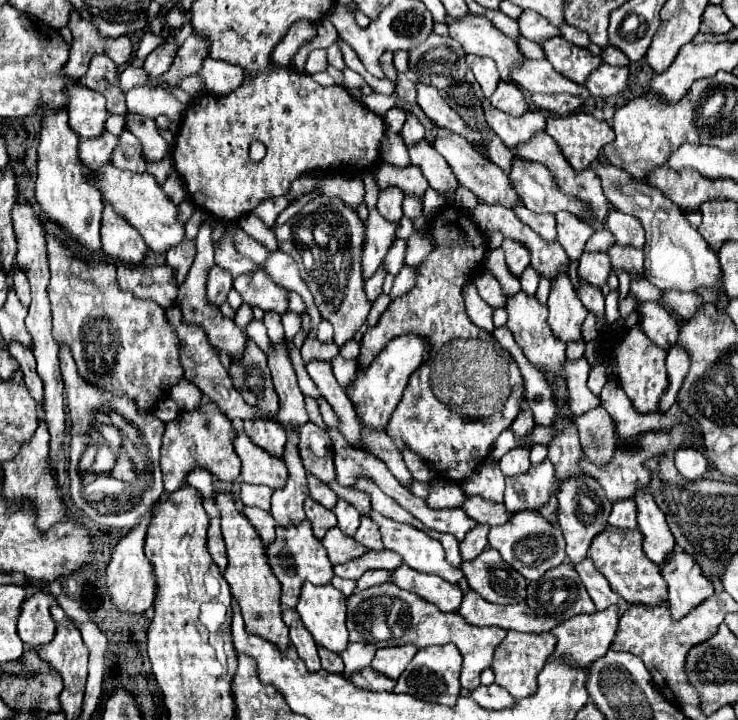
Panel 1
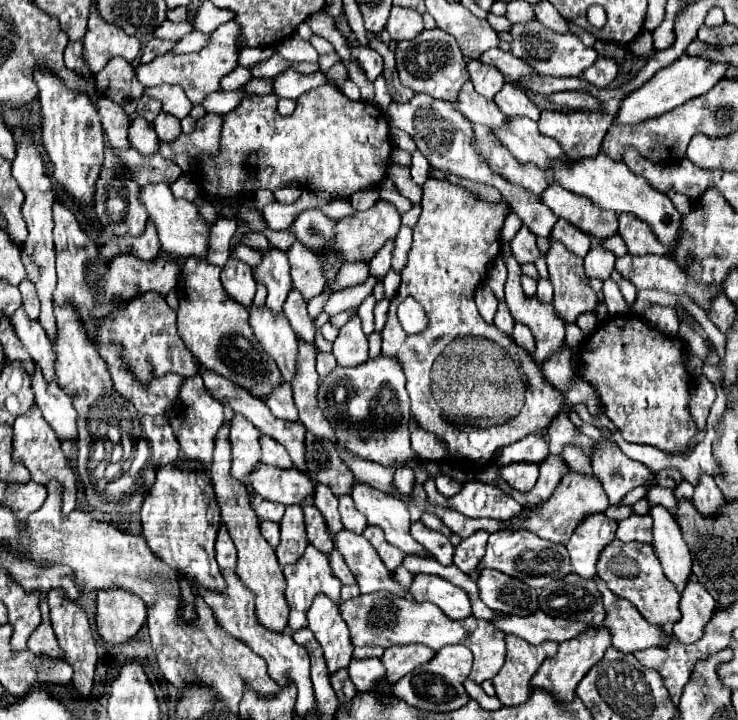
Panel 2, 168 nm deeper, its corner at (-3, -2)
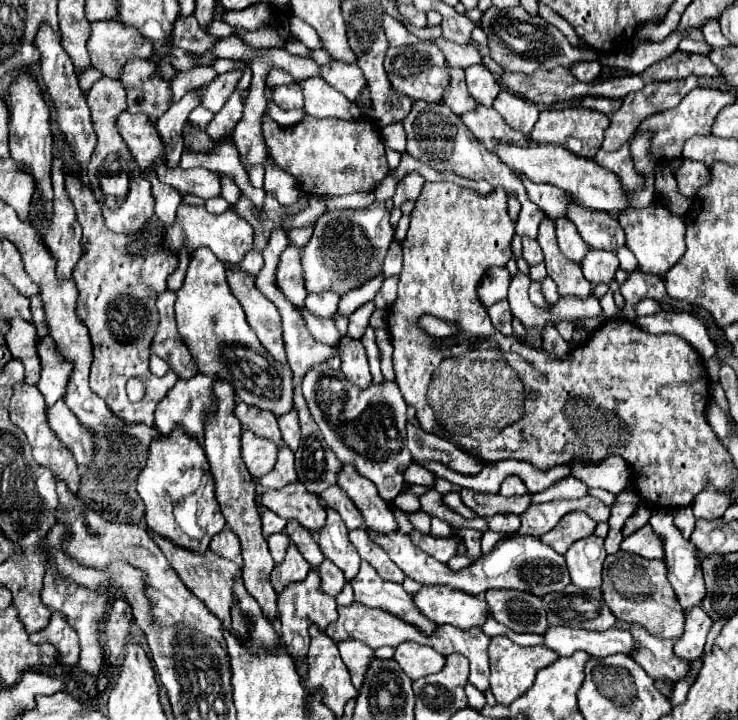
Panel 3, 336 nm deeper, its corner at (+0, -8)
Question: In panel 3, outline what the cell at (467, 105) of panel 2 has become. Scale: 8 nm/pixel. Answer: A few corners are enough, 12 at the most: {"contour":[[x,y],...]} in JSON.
{"contour":[[449,67],[443,103],[455,115],[475,109],[465,85],[465,73]]}

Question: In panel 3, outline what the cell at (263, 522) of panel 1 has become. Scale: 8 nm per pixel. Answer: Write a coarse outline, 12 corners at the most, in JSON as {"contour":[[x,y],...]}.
{"contour":[[285,533],[267,537],[275,563],[285,559],[289,537]]}

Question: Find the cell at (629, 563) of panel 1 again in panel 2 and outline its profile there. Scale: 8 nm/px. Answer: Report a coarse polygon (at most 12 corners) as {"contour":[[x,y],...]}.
{"contour":[[614,539],[598,577],[648,623],[680,619],[680,593],[648,543]]}

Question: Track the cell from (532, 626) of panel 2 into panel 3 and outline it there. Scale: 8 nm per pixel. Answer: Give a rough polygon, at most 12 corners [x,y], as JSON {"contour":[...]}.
{"contour":[[549,627],[545,645],[561,657],[585,651],[595,659],[631,655],[633,635]]}

